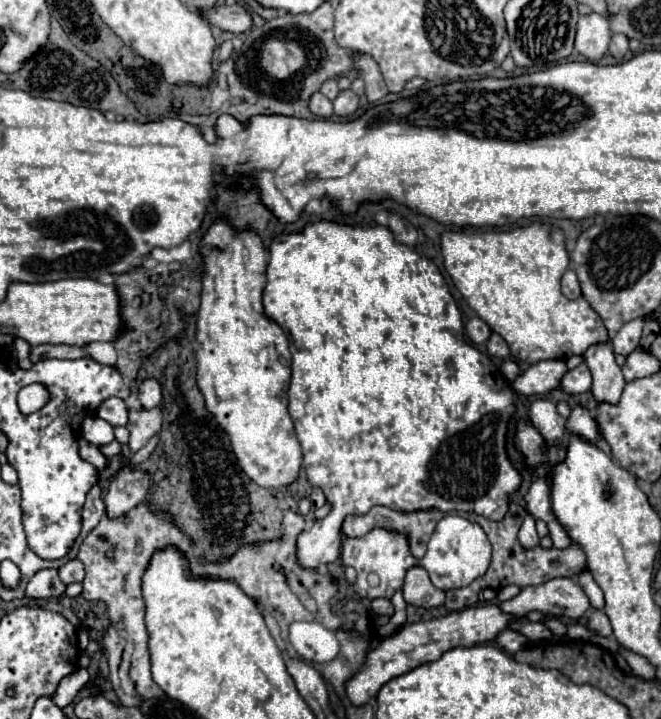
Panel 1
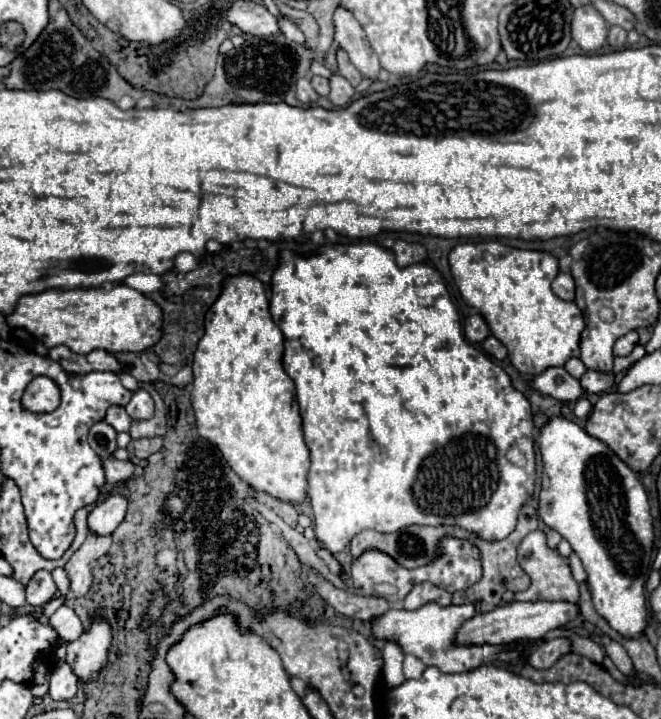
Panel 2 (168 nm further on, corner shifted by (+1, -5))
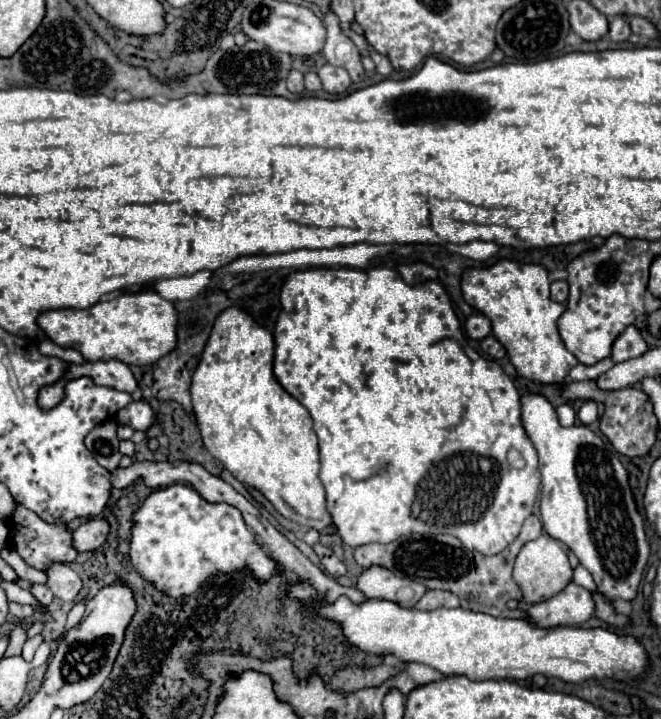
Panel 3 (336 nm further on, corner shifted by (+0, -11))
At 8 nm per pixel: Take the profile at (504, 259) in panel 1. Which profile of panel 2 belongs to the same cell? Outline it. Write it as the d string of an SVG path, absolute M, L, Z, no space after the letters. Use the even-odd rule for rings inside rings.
M492 240L482 244L458 244L450 252L448 260L454 282L464 302L480 310L492 334L500 338L500 342L504 342L504 346L508 348L508 358L516 370L538 376L552 366L564 366L566 360L580 354L578 344L580 344L580 332L584 330L584 318L576 304L564 302L552 292L550 284L558 274L558 260L552 254L536 250L516 250Z

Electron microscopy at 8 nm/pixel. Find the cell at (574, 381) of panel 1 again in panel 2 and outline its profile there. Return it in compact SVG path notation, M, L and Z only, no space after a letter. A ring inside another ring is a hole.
M588 370L582 376L582 386L586 388L588 394L598 394L598 392L606 392L614 386L614 372L598 372L598 370Z

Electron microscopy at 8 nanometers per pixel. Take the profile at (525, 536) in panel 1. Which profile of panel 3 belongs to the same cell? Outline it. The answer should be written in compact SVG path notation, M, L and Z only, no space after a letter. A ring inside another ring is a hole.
M543 534L543 536L539 536L539 540L531 540L521 548L521 552L515 560L513 578L523 590L523 600L527 604L537 604L541 600L553 598L557 592L563 592L565 584L569 584L569 580L573 578L573 568L567 560L563 546L549 534ZM541 538L545 538L545 540L541 540Z

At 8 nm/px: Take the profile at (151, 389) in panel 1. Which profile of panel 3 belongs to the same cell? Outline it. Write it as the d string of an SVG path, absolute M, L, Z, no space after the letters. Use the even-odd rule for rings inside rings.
M145 400L131 402L117 414L117 422L131 426L133 430L147 430L153 424L153 410Z

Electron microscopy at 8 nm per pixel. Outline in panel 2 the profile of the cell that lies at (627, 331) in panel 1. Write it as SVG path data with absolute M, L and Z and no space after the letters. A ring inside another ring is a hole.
M630 330L628 334L624 334L622 338L616 340L616 344L614 344L614 356L628 356L634 350L636 344L638 344L638 332Z

